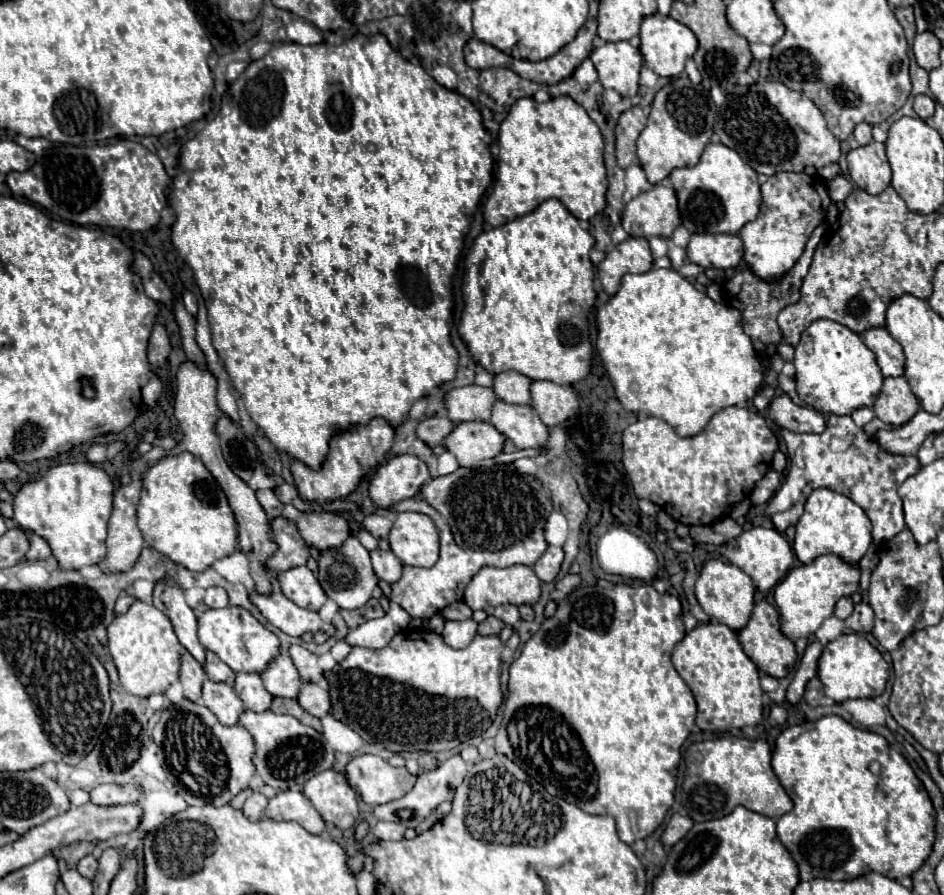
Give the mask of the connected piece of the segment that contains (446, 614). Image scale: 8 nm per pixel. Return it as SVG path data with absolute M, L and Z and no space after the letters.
M456 601L452 605L448 605L446 609L440 611L440 615L446 619L446 621L452 621L452 619L470 619L472 617L472 609L468 609L468 605L464 605L462 601Z

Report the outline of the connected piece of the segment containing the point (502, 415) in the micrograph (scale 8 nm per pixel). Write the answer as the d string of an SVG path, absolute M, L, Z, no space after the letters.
M496 401L492 405L490 423L518 449L544 447L548 441L548 427L540 421L538 413L530 405L510 405Z

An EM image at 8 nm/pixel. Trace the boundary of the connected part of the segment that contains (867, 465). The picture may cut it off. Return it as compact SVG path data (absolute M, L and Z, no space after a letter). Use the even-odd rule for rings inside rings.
M848 415L838 417L838 423L834 427L826 427L824 433L800 435L788 429L780 429L780 435L788 447L790 471L782 487L766 505L766 515L770 515L778 531L784 531L788 525L794 525L800 519L808 495L818 487L834 489L850 497L856 505L864 509L866 517L872 523L872 543L876 547L884 541L890 541L896 533L900 533L906 527L902 501L896 491L908 477L920 471L920 463L916 457L882 453L880 447L872 439L868 439L866 433L860 427L856 427L852 417ZM834 437L840 437L844 441L846 447L842 451L830 449L830 441Z

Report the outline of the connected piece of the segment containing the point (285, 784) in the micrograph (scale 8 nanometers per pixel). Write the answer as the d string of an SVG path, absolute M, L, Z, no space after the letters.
M270 709L262 713L244 711L240 715L240 723L250 731L256 745L252 757L256 773L262 777L266 785L274 789L300 791L310 777L334 765L334 751L324 739L324 735L308 725L302 725L292 715L276 715Z

